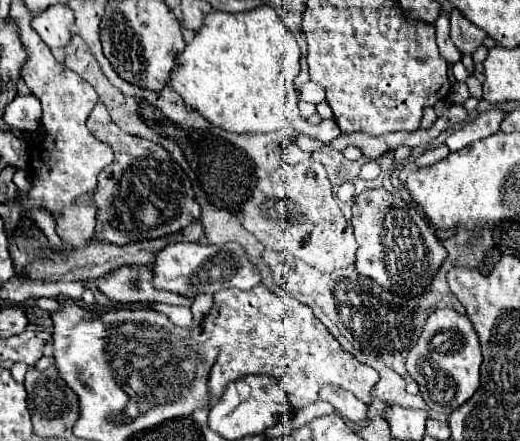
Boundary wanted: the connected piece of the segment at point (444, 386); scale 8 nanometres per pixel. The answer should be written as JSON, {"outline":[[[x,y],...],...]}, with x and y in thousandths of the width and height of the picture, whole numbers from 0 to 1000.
{"outline":[[[838,703],[812,748],[800,785],[788,794],[781,816],[785,848],[804,866],[808,893],[827,930],[865,943],[888,921],[923,875],[923,825],[927,798],[919,762],[892,712],[873,703]]]}

